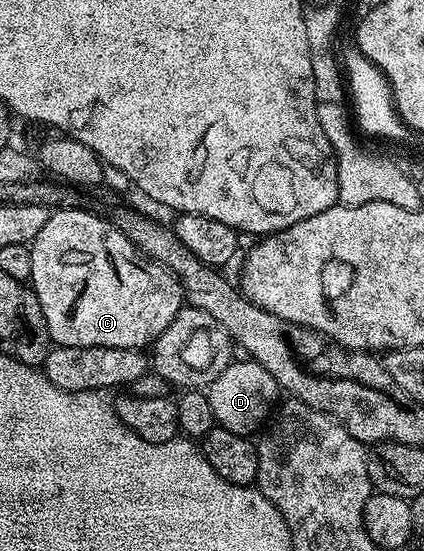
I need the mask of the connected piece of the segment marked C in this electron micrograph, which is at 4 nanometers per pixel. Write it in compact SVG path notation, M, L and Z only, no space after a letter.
M83 207L74 209L56 208L48 216L45 227L41 227L41 231L37 231L37 235L34 241L30 242L29 248L32 255L32 273L29 284L41 303L41 311L45 315L47 330L55 345L64 345L65 347L125 347L126 349L146 350L148 347L154 346L155 340L163 334L165 327L169 327L169 323L173 323L173 319L185 308L183 289L179 285L178 278L170 270L151 260L150 257L143 256L135 248L134 243L106 216L103 218L98 217L95 213L86 213Z

